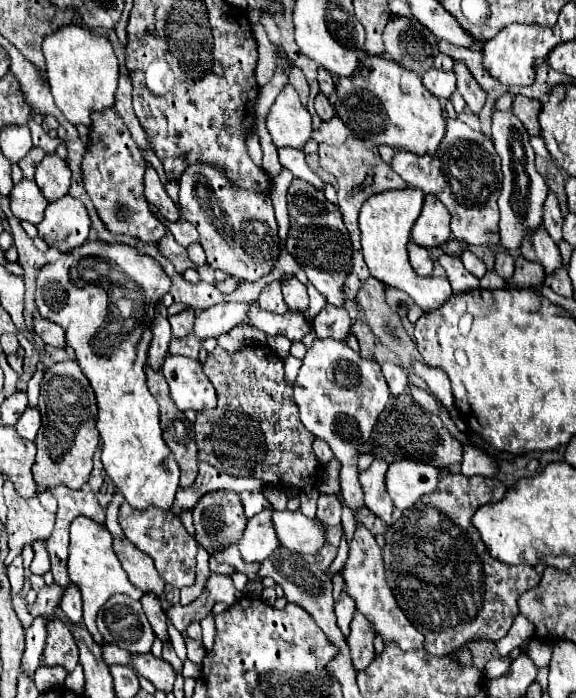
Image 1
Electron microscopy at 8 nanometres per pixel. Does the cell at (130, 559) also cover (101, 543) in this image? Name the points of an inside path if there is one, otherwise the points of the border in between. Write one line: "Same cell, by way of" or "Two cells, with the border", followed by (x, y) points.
Two cells, with the border (112, 537), (113, 550), (119, 562), (121, 562), (123, 570), (127, 572), (131, 584), (144, 593)

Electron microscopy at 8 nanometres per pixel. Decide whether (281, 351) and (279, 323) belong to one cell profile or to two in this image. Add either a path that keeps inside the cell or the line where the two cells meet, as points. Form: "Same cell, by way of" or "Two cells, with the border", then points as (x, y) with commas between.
Two cells, with the border (267, 335), (281, 335), (287, 337), (289, 340), (292, 341)

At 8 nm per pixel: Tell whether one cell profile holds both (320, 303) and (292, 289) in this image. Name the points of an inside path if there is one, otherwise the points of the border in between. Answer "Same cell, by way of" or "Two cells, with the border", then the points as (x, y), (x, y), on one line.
Two cells, with the border (305, 313), (309, 308), (309, 297), (306, 285)

